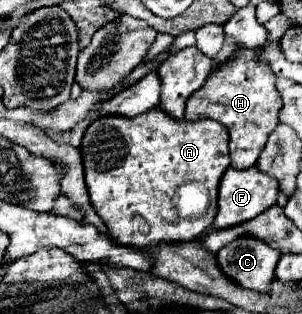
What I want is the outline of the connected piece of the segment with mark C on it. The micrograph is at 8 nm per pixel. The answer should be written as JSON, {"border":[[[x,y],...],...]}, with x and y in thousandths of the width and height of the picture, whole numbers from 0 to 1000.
{"border":[[[785,761],[719,812],[719,850],[805,920],[891,933],[911,889],[924,799],[844,761]]]}

